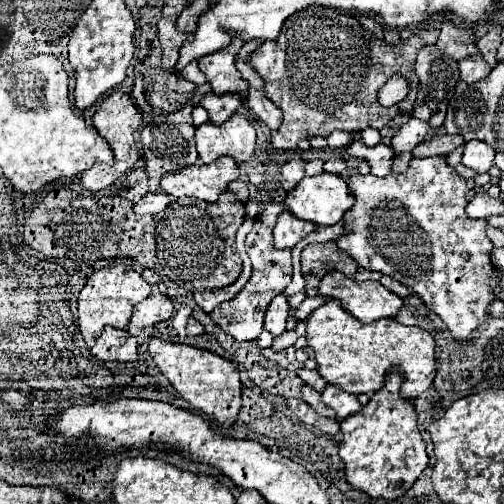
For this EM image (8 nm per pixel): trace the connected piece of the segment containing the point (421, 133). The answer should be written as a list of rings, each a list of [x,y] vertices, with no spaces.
[[[409,119],[407,125],[399,127],[399,131],[393,135],[391,147],[395,153],[405,153],[405,151],[413,151],[413,147],[417,143],[421,143],[427,135],[431,135],[431,125],[429,121],[421,121],[421,119]]]

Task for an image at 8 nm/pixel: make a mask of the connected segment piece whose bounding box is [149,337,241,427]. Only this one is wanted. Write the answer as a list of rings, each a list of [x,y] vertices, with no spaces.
[[[157,337],[149,341],[149,353],[157,363],[159,371],[171,381],[171,385],[181,393],[181,397],[191,403],[191,407],[215,417],[225,427],[231,427],[235,423],[237,413],[241,409],[241,381],[235,363],[211,351],[203,351],[191,345],[167,343]]]

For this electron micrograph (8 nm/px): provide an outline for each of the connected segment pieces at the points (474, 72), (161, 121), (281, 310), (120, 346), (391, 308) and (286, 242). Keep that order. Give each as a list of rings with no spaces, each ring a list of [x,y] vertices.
[[[473,55],[467,57],[459,63],[459,79],[465,83],[473,83],[483,79],[487,73],[491,71],[491,67],[487,65],[487,61],[481,55]]]
[[[187,103],[183,109],[169,113],[169,115],[155,115],[151,123],[145,125],[141,131],[141,143],[145,153],[145,171],[149,177],[149,191],[159,191],[159,179],[165,173],[177,173],[183,167],[189,167],[197,161],[197,149],[195,149],[195,125],[191,119],[193,105]]]
[[[281,293],[271,301],[271,305],[269,305],[267,313],[265,313],[265,329],[271,331],[273,335],[281,335],[285,331],[287,311],[289,311],[287,297]]]
[[[107,325],[95,341],[91,355],[101,361],[137,361],[137,339],[125,329]]]
[[[331,271],[327,273],[321,283],[319,283],[319,289],[317,289],[319,295],[325,295],[325,297],[331,297],[331,299],[339,299],[343,303],[343,307],[361,323],[375,323],[379,319],[385,319],[385,317],[395,317],[399,313],[399,309],[403,307],[403,299],[399,295],[395,295],[393,291],[385,289],[379,281],[355,281],[347,275],[343,275],[341,271]]]
[[[283,211],[277,219],[273,237],[275,237],[275,247],[285,249],[285,247],[295,247],[307,233],[315,231],[317,225],[315,223],[307,223],[303,219],[295,219],[295,215],[291,215],[289,211]]]

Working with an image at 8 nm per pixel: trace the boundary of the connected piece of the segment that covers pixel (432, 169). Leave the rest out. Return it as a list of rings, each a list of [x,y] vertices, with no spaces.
[[[445,157],[411,159],[405,173],[389,173],[385,177],[353,175],[347,181],[355,205],[343,215],[343,235],[335,239],[337,247],[351,255],[359,267],[391,275],[401,285],[413,289],[423,299],[427,309],[437,313],[457,341],[471,341],[479,325],[491,319],[489,305],[497,299],[499,277],[491,261],[493,243],[487,237],[489,223],[473,221],[465,215],[467,191],[473,189],[473,179],[463,179],[447,165]]]

